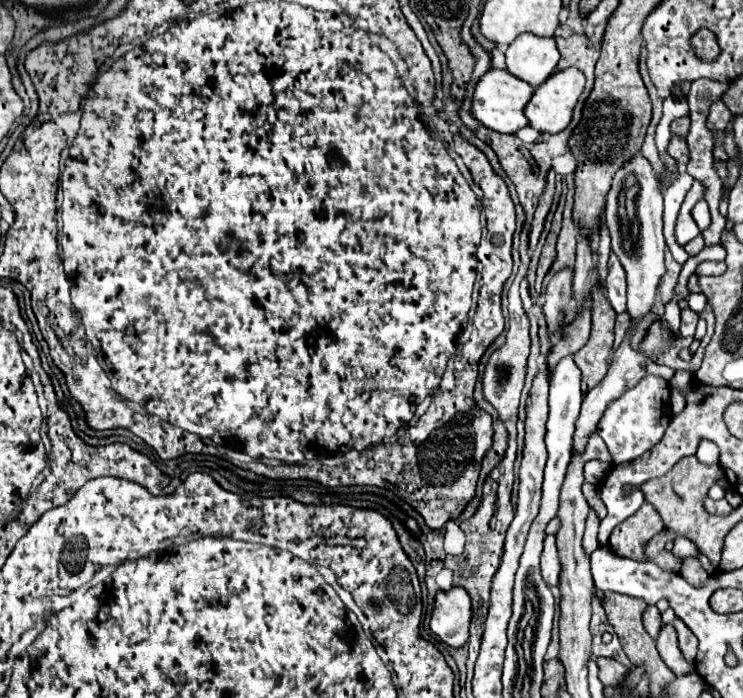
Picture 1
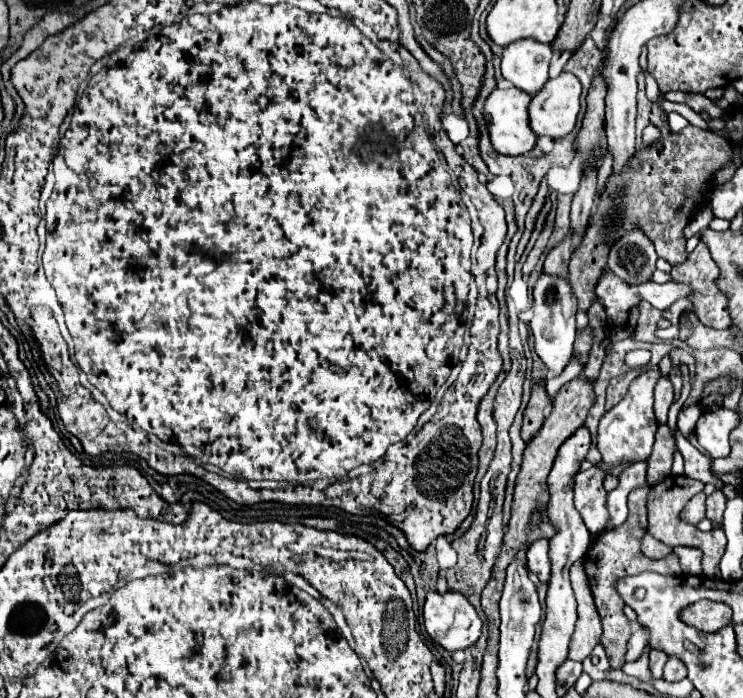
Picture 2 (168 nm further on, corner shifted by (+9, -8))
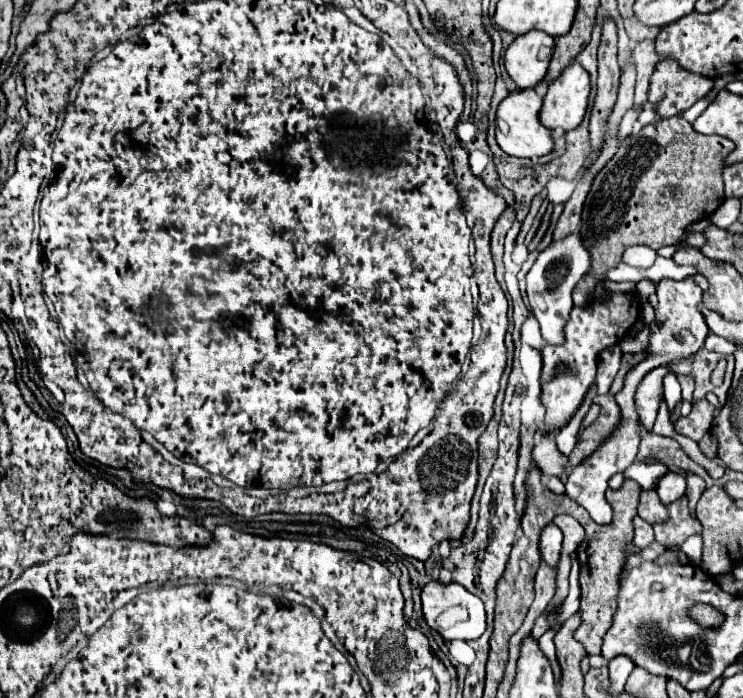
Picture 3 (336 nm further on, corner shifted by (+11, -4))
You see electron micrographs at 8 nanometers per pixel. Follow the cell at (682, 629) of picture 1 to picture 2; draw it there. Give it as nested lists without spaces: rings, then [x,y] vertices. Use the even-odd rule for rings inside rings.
[[[670,656],[666,662],[666,668],[664,668],[664,678],[670,682],[686,678],[686,664],[678,656]]]

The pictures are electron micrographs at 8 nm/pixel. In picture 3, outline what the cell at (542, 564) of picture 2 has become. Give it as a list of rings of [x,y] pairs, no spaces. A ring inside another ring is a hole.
[[[548,524],[540,534],[540,554],[550,566],[556,566],[560,560],[562,538],[562,530],[556,524]]]

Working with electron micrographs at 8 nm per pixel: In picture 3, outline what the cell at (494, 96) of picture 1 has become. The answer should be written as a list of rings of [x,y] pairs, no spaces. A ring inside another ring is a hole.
[[[532,88],[522,90],[518,94],[510,94],[508,98],[502,100],[496,112],[496,120],[500,124],[506,124],[508,132],[496,132],[496,140],[506,154],[518,156],[518,158],[534,158],[534,156],[540,158],[554,150],[552,130],[548,130],[540,122],[540,106],[542,106],[542,96],[538,96],[538,92]]]

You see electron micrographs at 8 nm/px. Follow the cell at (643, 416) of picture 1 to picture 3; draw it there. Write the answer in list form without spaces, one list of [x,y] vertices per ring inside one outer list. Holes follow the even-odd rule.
[[[660,366],[652,370],[636,390],[636,410],[640,422],[646,430],[652,430],[660,402],[664,400],[664,376],[670,372],[668,366]]]

